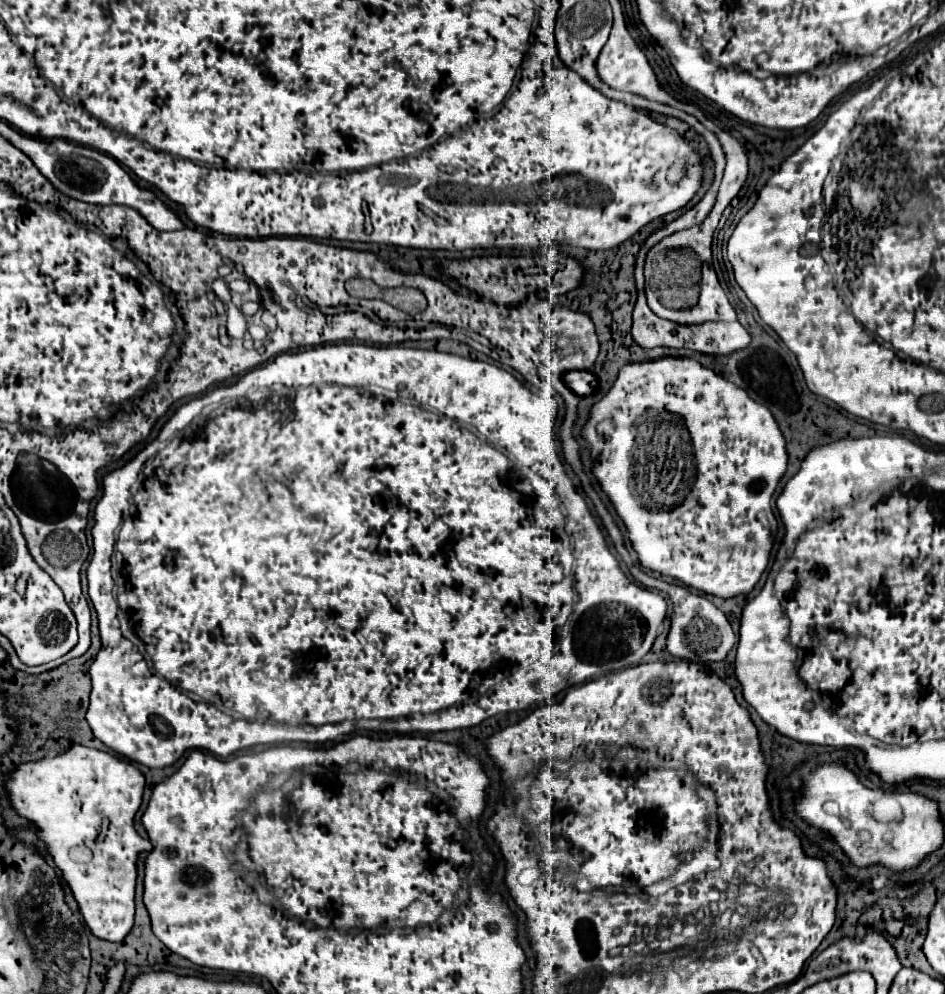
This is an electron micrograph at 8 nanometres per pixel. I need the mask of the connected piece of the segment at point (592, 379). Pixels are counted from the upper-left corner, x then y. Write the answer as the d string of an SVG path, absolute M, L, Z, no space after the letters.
M568 370L564 374L564 382L578 396L592 394L596 390L596 384L598 384L596 376L592 372L588 372L588 370Z

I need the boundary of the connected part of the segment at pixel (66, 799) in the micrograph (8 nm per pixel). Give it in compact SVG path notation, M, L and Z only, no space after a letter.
M72 746L56 756L30 760L18 764L8 772L4 788L10 806L18 816L36 826L36 836L52 856L64 882L70 886L80 914L90 932L108 942L122 942L134 926L134 886L136 886L136 858L138 852L150 850L152 844L140 838L134 830L134 814L142 804L144 776L142 772L120 760L114 752L100 752L86 746Z

